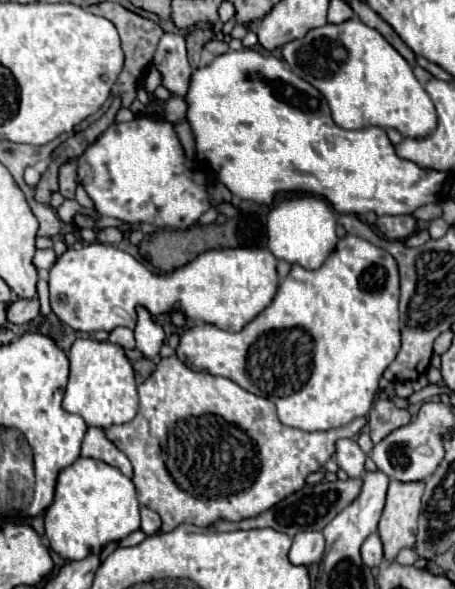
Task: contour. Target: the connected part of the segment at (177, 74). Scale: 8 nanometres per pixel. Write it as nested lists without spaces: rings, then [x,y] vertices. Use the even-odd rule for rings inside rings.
[[[164,34],[154,54],[154,66],[162,74],[162,86],[174,96],[184,96],[190,88],[192,68],[186,58],[186,38],[180,34]]]

